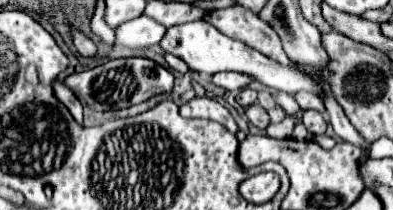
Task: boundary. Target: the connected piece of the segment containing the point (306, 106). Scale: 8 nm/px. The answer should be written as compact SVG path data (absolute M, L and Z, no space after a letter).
M296 92L296 94L294 94L294 100L298 102L298 106L300 106L302 110L310 110L310 108L314 108L314 110L322 112L324 118L326 118L326 112L324 112L322 100L320 100L318 96L314 96L314 94L310 94L310 92Z

